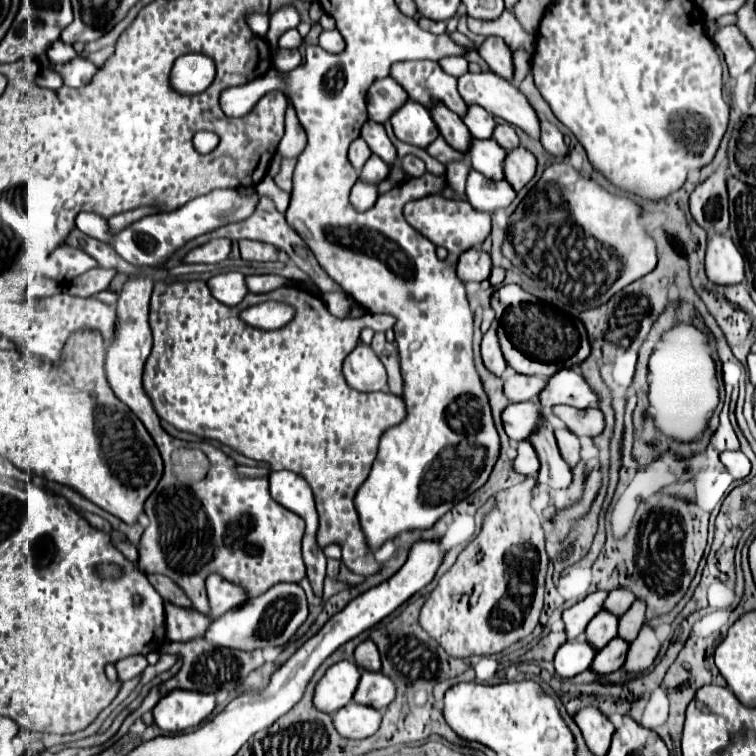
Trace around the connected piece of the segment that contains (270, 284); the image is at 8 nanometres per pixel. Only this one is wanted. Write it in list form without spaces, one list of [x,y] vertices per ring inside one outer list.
[[[259,274],[259,276],[245,276],[245,284],[247,284],[249,292],[263,294],[263,292],[271,292],[275,288],[285,286],[287,280],[277,274]]]

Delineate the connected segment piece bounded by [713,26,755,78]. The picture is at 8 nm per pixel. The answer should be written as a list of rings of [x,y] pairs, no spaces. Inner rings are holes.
[[[725,26],[717,30],[713,42],[717,42],[725,54],[725,62],[729,68],[729,76],[735,78],[737,74],[747,72],[755,62],[755,50],[741,34],[737,26]]]

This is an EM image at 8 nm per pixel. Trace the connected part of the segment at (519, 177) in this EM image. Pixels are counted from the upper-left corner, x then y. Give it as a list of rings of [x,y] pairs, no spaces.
[[[517,146],[513,150],[507,152],[505,160],[503,160],[503,174],[505,174],[505,180],[515,188],[519,190],[521,186],[525,186],[533,174],[535,174],[535,156],[525,150],[523,146]]]

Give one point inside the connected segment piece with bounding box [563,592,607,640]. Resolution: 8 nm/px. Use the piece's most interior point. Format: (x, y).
(575, 618)

